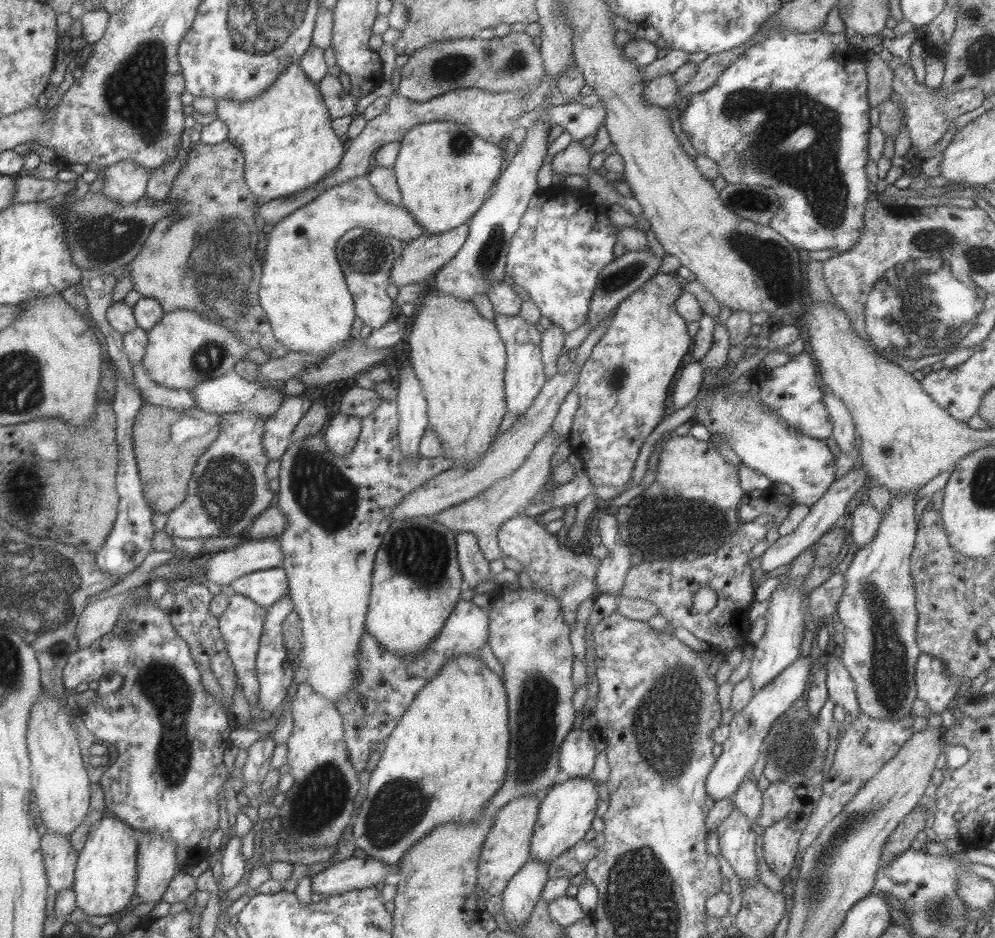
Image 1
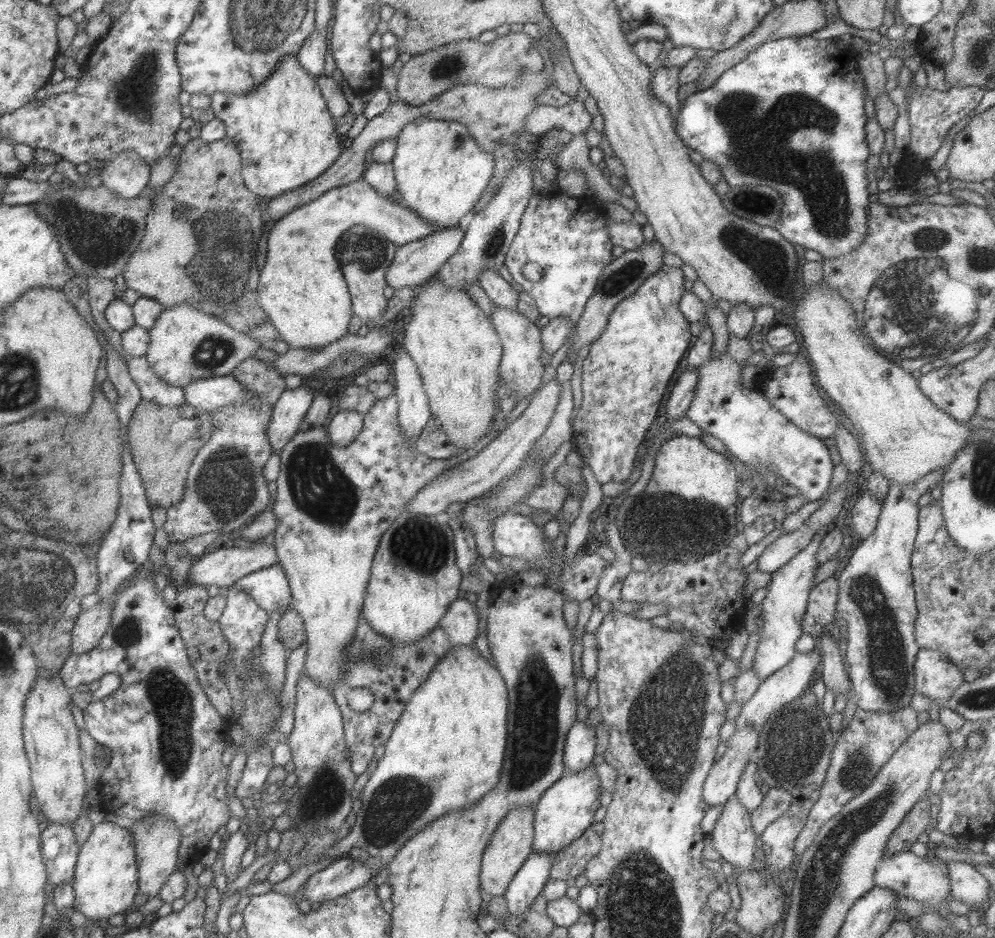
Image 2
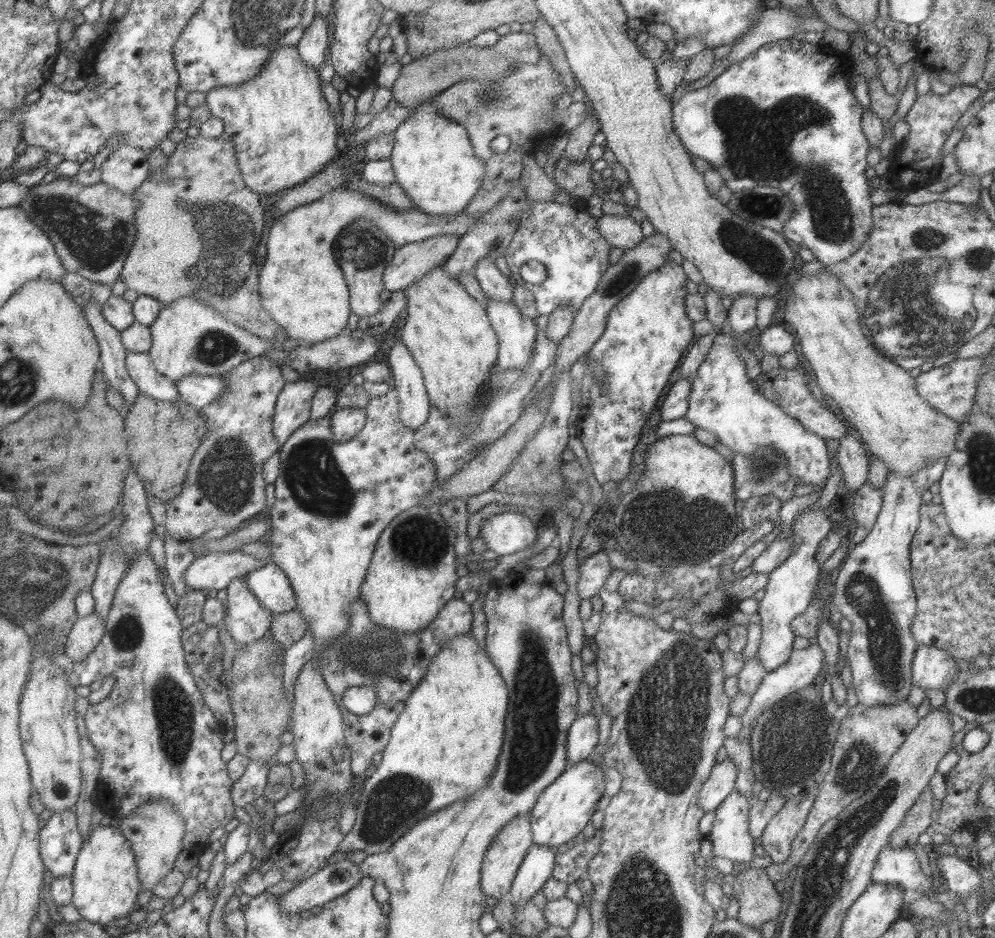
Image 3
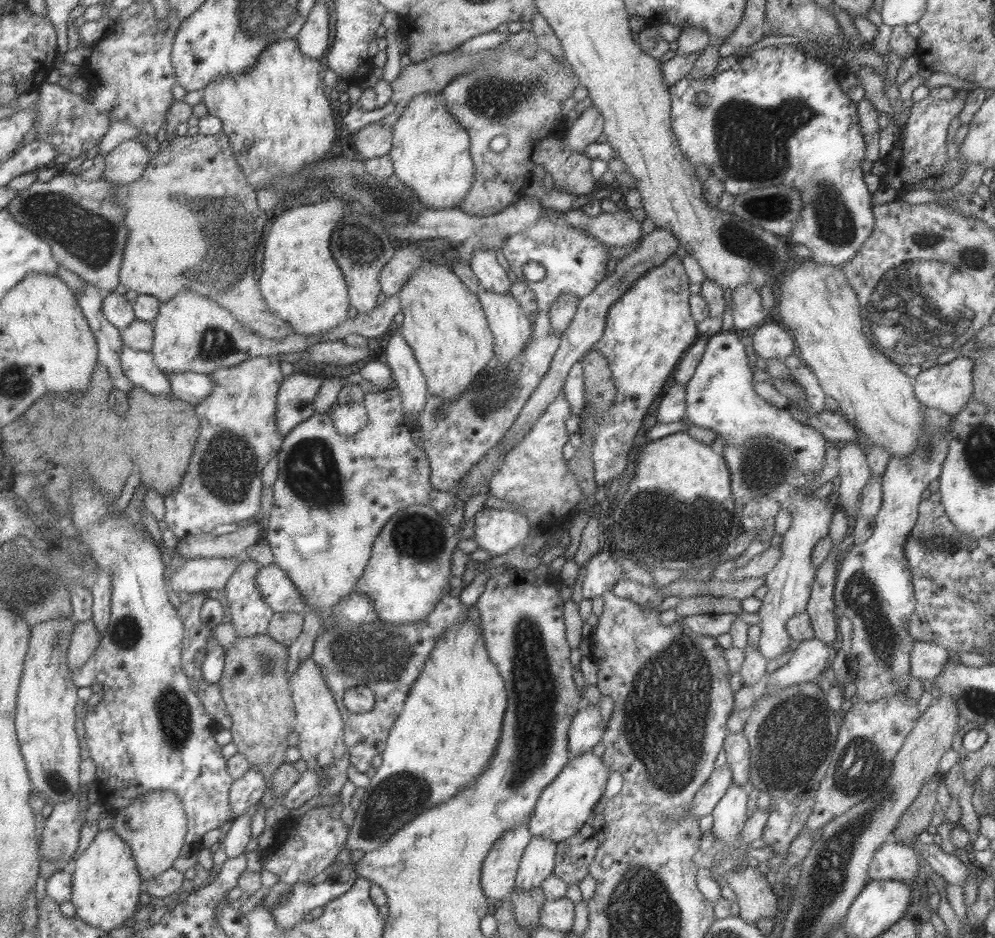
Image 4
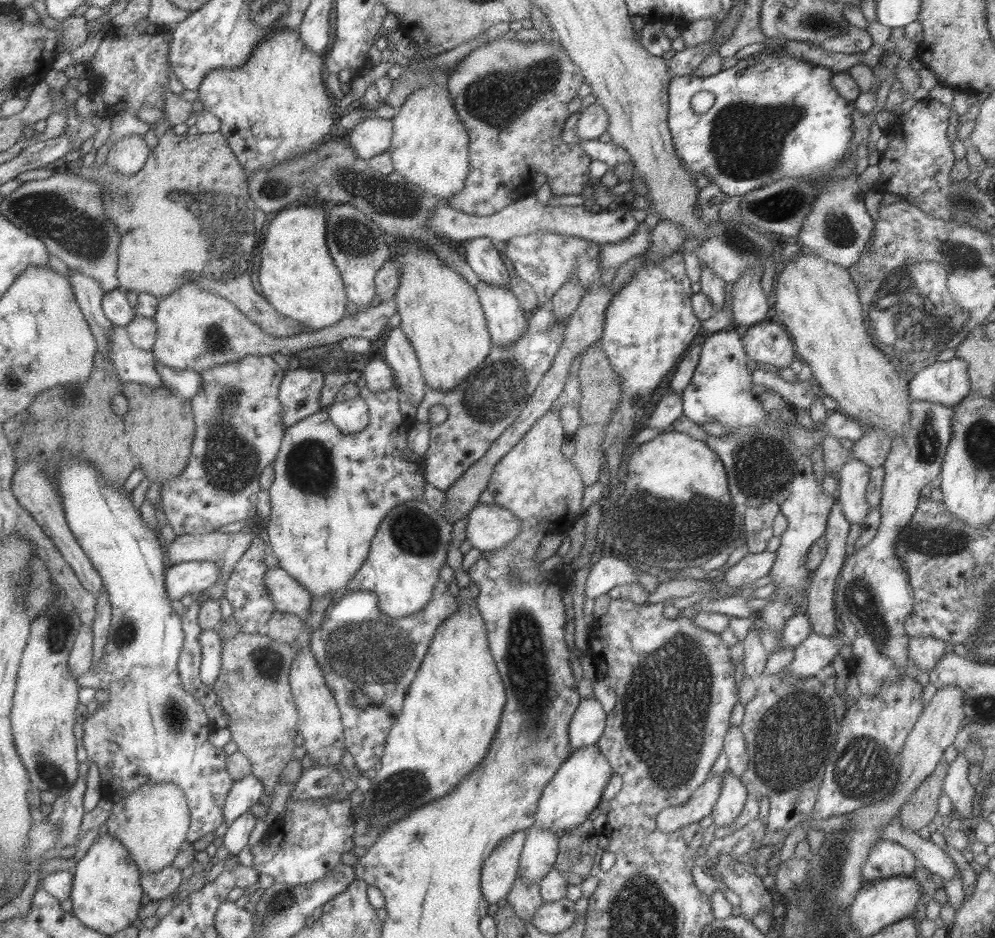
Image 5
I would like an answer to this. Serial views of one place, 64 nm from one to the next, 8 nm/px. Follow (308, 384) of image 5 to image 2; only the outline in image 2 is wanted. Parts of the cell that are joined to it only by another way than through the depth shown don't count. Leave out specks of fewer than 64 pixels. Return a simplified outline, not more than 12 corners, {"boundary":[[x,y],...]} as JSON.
{"boundary":[[283,389],[266,430],[272,454],[299,430],[313,390]]}

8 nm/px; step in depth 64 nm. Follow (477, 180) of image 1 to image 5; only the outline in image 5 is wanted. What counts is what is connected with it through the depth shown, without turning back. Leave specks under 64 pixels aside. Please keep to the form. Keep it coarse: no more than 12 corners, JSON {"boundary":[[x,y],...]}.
{"boundary":[[446,86],[391,118],[395,172],[446,204],[469,170]]}

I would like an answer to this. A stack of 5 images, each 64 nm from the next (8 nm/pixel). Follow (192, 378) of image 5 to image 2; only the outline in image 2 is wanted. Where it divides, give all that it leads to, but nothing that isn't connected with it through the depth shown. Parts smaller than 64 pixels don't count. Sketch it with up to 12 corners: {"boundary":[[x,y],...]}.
{"boundary":[[231,373],[191,379],[184,402],[205,412],[248,399]]}

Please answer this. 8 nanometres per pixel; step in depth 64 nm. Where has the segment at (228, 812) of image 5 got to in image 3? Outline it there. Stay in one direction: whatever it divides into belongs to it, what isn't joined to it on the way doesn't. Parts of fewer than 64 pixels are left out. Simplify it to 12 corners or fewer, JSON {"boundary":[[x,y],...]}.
{"boundary":[[252,760],[232,781],[230,799],[243,808],[262,796],[268,770]]}

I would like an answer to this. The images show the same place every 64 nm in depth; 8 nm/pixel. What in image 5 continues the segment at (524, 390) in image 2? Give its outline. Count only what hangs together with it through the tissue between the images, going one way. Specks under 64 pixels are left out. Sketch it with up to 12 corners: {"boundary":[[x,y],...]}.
{"boundary":[[474,286],[493,345],[508,345],[526,329],[509,286]]}

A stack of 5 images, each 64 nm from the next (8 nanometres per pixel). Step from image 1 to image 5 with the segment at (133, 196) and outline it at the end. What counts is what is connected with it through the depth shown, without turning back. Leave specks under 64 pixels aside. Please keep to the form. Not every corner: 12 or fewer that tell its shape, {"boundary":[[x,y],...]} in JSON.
{"boundary":[[124,135],[106,163],[135,174],[150,154],[142,135]]}

